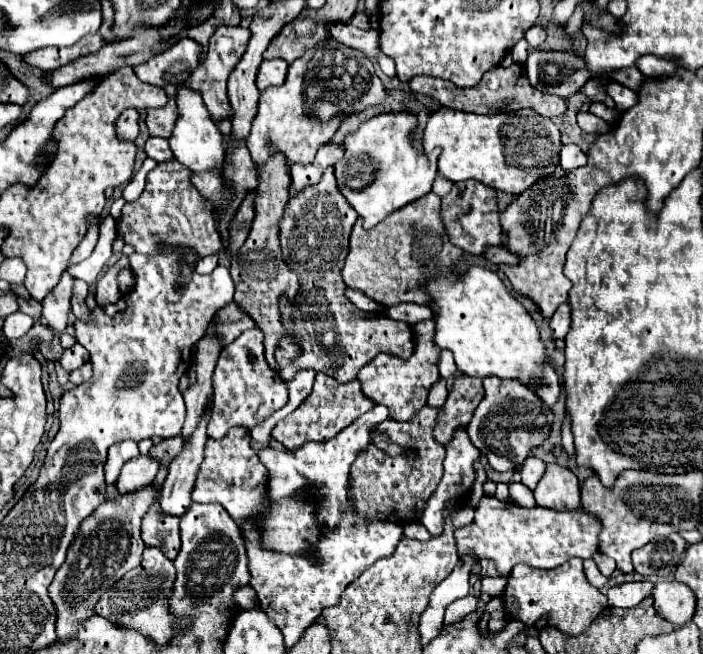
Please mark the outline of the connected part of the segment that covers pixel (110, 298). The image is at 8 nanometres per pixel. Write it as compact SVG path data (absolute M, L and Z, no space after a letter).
M122 256L112 268L106 270L106 274L98 280L96 284L96 300L100 306L106 306L106 304L114 304L118 302L118 298L122 296L120 294L120 288L118 288L118 274L120 270L124 268L130 268L130 262L128 262L128 256Z

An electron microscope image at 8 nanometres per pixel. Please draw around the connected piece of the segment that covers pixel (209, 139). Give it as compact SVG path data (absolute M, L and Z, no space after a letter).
M178 86L176 90L176 106L178 106L178 118L172 136L168 138L170 150L178 162L188 166L192 172L204 172L210 170L212 166L218 166L222 158L226 156L224 146L222 146L222 134L214 120L210 118L208 108L204 106L204 100L198 90Z

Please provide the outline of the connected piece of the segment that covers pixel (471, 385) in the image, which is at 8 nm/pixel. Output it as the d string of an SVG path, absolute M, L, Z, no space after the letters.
M458 374L452 382L446 404L436 418L434 440L446 446L458 428L466 428L484 394L486 392L482 386L482 378Z

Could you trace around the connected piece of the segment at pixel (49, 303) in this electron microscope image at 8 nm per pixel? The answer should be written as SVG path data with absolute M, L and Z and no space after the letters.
M64 272L58 286L42 300L42 318L50 328L62 328L62 324L68 324L70 314L70 288L74 278Z

